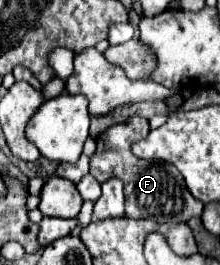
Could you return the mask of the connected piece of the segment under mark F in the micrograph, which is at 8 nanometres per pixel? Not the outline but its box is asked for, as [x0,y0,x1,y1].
[90,116,204,222]

